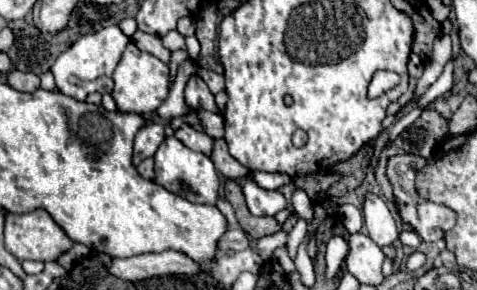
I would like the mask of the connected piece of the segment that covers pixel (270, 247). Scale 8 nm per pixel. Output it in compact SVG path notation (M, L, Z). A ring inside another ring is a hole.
M284 230L260 238L260 240L258 240L258 252L260 252L260 256L262 256L264 260L268 260L278 246L284 246L284 244L286 244L286 240L288 240L288 232L284 232Z

